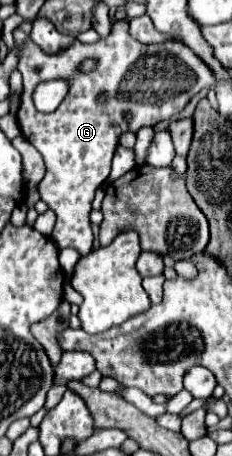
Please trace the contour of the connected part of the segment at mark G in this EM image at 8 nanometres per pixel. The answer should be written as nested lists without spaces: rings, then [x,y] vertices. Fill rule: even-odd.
[[[124,20],[114,22],[114,34],[110,34],[110,38],[102,38],[96,44],[74,40],[66,50],[56,54],[46,54],[38,44],[28,40],[20,52],[18,70],[24,76],[24,90],[16,120],[24,138],[46,162],[46,176],[38,184],[38,194],[48,208],[56,212],[56,226],[50,238],[58,248],[74,248],[80,256],[92,252],[94,234],[88,214],[96,188],[110,174],[110,162],[120,132],[136,132],[142,126],[154,126],[160,120],[168,120],[180,112],[194,94],[216,84],[210,66],[188,46],[182,42],[164,42],[158,46],[140,44],[128,34],[128,24]],[[142,54],[144,70],[136,76],[134,64]],[[84,58],[96,58],[98,68],[90,74],[80,74],[76,68]],[[54,78],[70,80],[70,92],[52,114],[42,114],[32,104],[32,92],[40,82]],[[100,92],[108,94],[106,104],[96,102]]]

